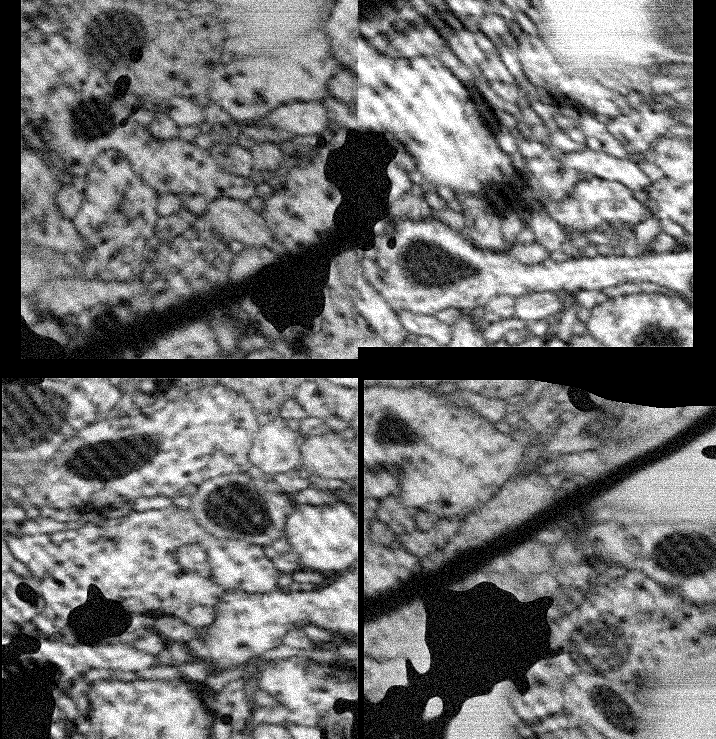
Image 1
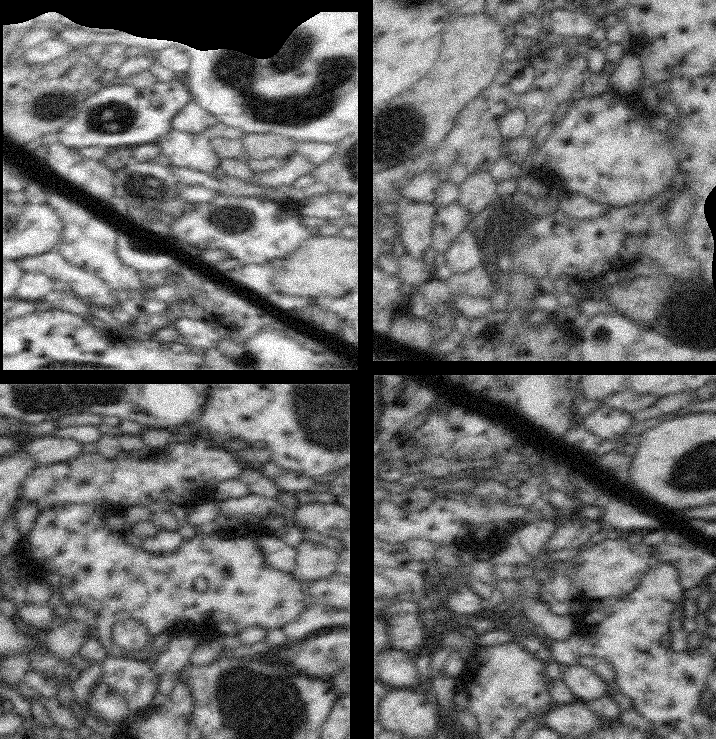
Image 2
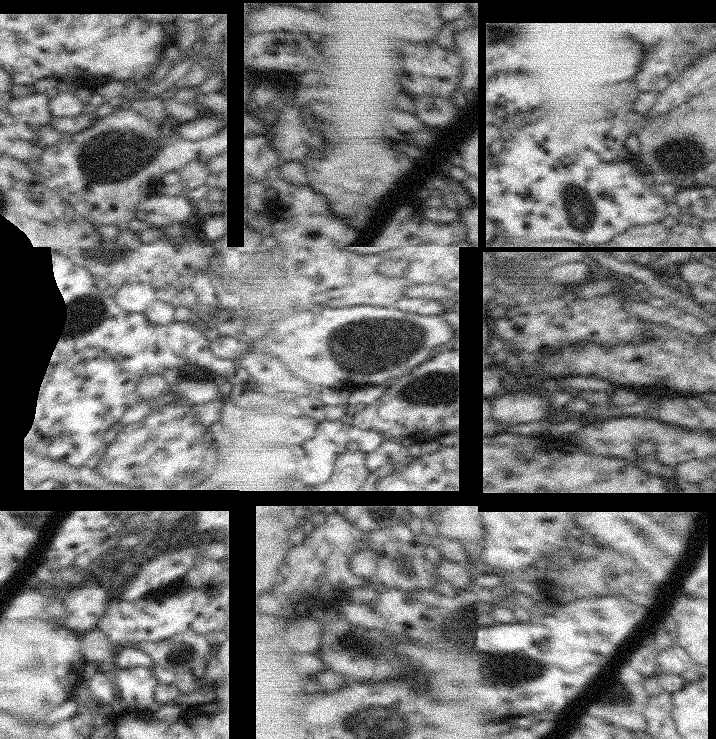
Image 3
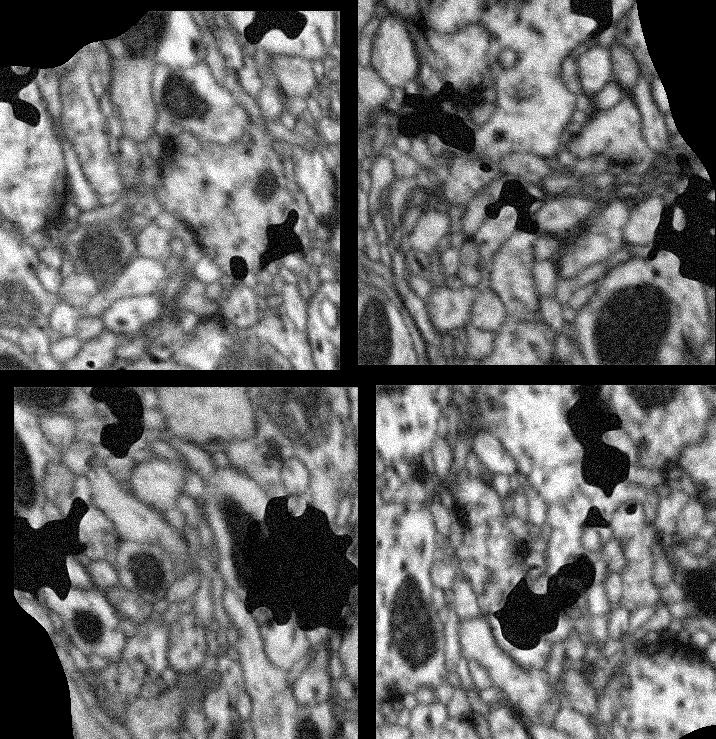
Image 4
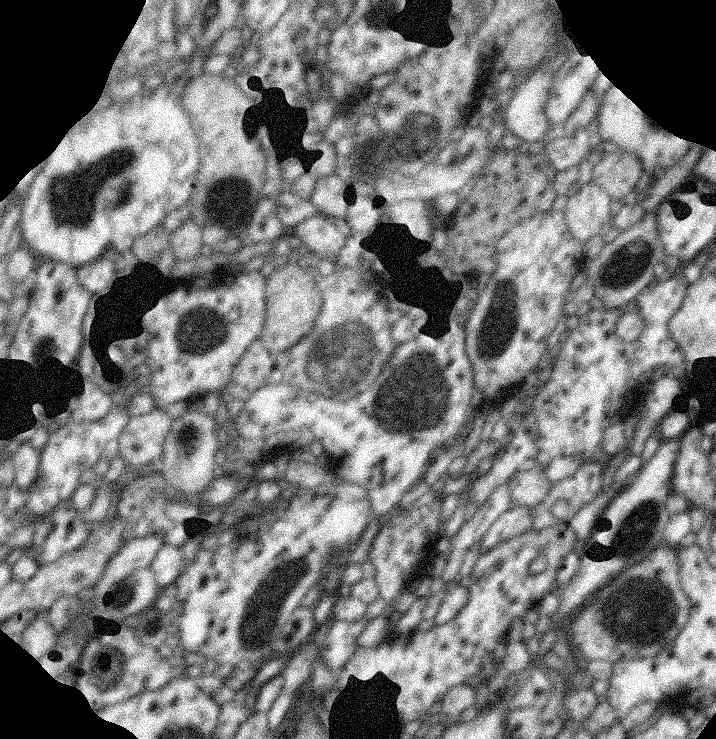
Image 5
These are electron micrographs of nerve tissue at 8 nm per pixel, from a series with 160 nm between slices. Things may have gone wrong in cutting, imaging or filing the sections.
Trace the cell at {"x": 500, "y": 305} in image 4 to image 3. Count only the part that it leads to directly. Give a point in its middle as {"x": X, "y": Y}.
{"x": 417, "y": 19}

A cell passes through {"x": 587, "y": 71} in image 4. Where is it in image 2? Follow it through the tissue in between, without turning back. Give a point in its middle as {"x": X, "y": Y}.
{"x": 583, "y": 684}

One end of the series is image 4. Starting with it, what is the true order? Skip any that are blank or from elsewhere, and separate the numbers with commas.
4, 2, 5, 1, 3

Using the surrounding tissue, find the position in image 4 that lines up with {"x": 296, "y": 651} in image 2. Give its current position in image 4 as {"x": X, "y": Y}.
{"x": 578, "y": 303}

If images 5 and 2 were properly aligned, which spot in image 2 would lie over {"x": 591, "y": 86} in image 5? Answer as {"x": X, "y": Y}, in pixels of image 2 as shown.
{"x": 674, "y": 395}

